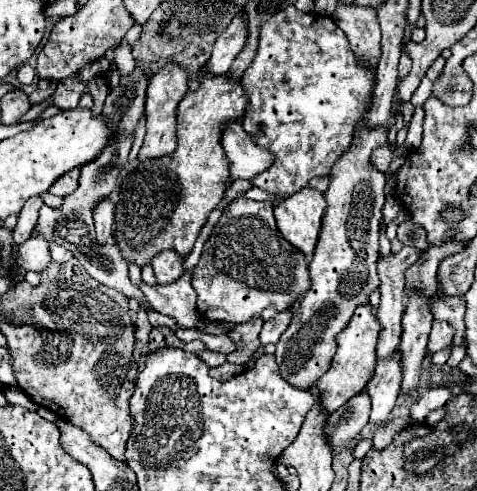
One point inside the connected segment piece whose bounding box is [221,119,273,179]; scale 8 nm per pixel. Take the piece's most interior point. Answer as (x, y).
(247, 159)

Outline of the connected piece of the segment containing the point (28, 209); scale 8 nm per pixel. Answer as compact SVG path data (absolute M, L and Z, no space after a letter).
M31 197L31 199L25 203L23 211L19 213L17 227L15 227L15 231L13 231L13 239L17 245L21 245L25 239L29 239L31 231L33 231L35 225L37 225L37 215L39 215L39 207L41 207L41 205L43 205L41 197Z

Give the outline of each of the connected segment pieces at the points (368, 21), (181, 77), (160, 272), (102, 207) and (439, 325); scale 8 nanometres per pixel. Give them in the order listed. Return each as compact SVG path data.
M337 5L333 19L347 35L357 61L375 69L381 55L381 31L377 13L371 7Z
M175 63L165 65L163 69L159 69L147 87L147 101L145 101L145 117L147 117L147 135L143 141L143 147L137 155L139 161L147 161L147 159L159 159L163 155L173 155L175 147L177 147L177 105L183 99L183 95L187 95L187 83L189 83L189 75Z
M173 249L161 251L151 261L151 267L155 271L155 277L157 277L157 283L159 285L175 283L183 275L183 259L179 259L179 255Z
M109 199L101 201L97 207L95 207L95 229L97 229L97 243L99 245L105 245L107 239L111 237L113 233L113 221L115 221L115 213L113 213L113 203Z
M433 321L433 329L429 335L429 345L427 351L429 353L437 353L441 349L447 349L453 341L453 329L449 323L445 321Z

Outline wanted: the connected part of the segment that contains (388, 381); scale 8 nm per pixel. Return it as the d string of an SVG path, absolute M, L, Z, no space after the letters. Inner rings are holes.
M399 355L387 363L377 363L375 375L367 383L367 393L371 397L371 415L369 423L383 425L393 415L393 407L399 395L399 383L401 383L401 365Z

